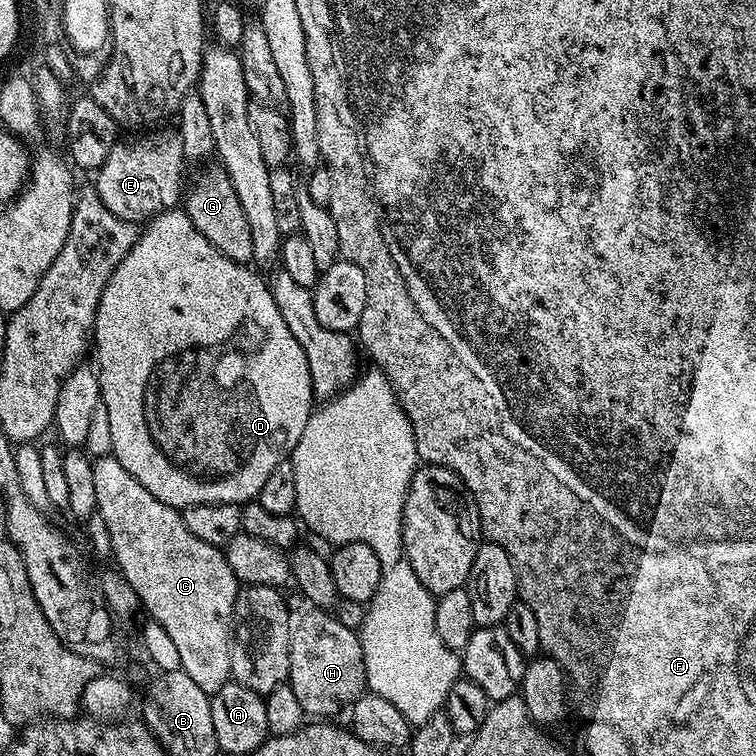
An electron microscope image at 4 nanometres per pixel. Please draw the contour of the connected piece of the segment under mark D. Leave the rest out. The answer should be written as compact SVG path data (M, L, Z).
M179 207L155 213L143 225L132 249L122 258L114 270L96 311L94 325L95 367L100 378L100 399L109 415L111 455L154 496L158 502L177 510L195 504L239 504L255 501L260 495L266 477L274 471L278 462L289 459L298 446L298 438L314 416L314 397L310 382L310 366L302 346L298 346L294 334L286 330L282 314L268 289L267 279L248 264L239 264L226 258L212 247L212 243L198 231L194 222Z

